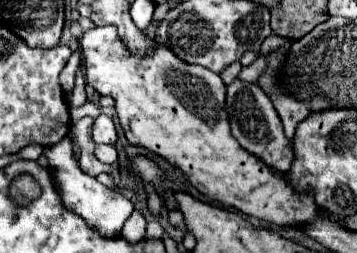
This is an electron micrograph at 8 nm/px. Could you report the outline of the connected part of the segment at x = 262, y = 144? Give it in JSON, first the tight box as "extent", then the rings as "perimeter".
{"extent":[225,80,293,172],"perimeter":[[[233,80],[233,84],[227,86],[227,102],[225,110],[229,114],[229,124],[231,124],[231,134],[233,138],[241,144],[241,148],[249,150],[261,162],[265,162],[269,168],[287,172],[291,162],[293,162],[293,146],[291,140],[285,138],[281,118],[275,112],[269,96],[261,90],[259,84],[253,82],[243,82],[243,80]]]}

